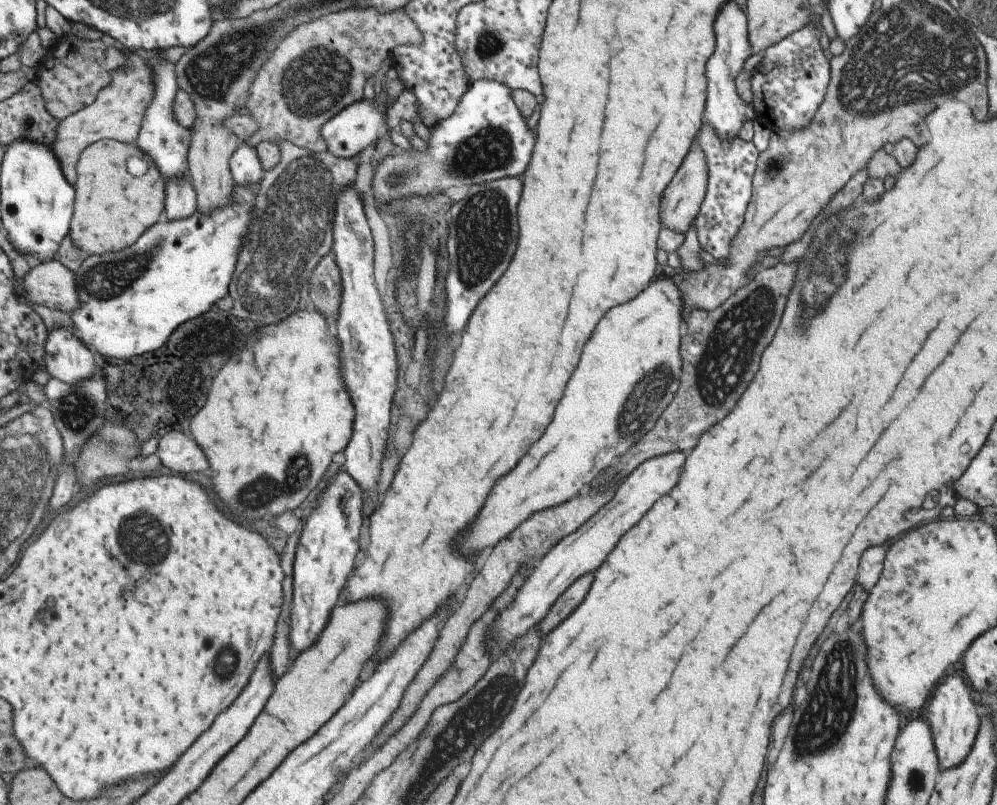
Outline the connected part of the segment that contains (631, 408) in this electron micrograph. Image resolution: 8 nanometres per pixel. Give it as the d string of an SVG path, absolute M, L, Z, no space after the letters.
M664 272L629 302L619 304L601 316L583 346L579 362L565 384L563 396L555 406L555 414L545 428L545 434L527 450L525 458L517 462L517 468L513 468L507 478L497 480L497 486L485 500L481 514L477 514L477 522L471 526L471 536L465 534L461 540L465 552L477 554L485 546L495 546L499 538L507 536L531 512L540 512L574 498L651 430L678 388L678 349L684 328L680 309L679 289Z

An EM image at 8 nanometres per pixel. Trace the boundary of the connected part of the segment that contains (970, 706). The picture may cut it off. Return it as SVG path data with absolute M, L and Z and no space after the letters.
M957 674L943 676L933 688L922 711L930 727L939 770L953 769L969 753L977 730L979 714L969 690Z

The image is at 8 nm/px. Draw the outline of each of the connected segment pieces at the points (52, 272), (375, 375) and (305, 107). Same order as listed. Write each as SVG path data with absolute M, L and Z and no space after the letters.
M54 260L47 263L35 263L31 265L30 270L23 276L21 280L21 295L16 294L19 302L31 304L31 306L46 306L51 310L59 310L59 312L75 312L79 308L79 296L75 291L74 274L65 266Z
M353 186L344 189L336 199L334 220L332 221L332 248L336 266L338 267L342 294L341 303L336 318L335 337L338 343L338 374L343 382L346 394L353 406L354 416L351 424L351 435L343 450L344 471L365 490L365 516L371 512L371 502L375 500L375 480L379 476L379 460L387 438L387 424L389 423L389 406L397 387L397 364L393 339L387 324L387 318L379 299L373 278L373 244L370 230L359 194L354 192Z
M351 7L297 25L276 45L249 86L243 107L256 123L257 129L253 135L241 142L255 147L264 141L277 143L279 140L285 140L294 146L315 153L326 151L325 144L320 138L321 124L348 105L362 100L362 89L367 79L376 72L379 64L387 56L389 57L391 49L398 45L420 43L421 40L417 28L406 18L402 9L379 13L371 8Z

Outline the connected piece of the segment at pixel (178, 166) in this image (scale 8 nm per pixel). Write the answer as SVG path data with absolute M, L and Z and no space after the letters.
M144 60L143 62L150 64L148 70L152 83L152 98L144 109L135 146L141 153L149 156L151 163L164 182L179 179L186 175L188 168L187 154L191 132L189 128L184 128L178 123L172 112L174 97L179 90L176 84L174 65L171 62L165 62L165 60Z

